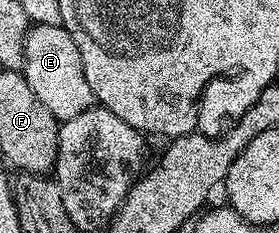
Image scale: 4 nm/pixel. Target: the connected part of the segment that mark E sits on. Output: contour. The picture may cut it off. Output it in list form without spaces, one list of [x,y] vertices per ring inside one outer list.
[[[33,25],[24,37],[23,59],[23,72],[27,83],[31,83],[31,91],[35,91],[35,99],[51,111],[56,121],[75,119],[75,115],[94,108],[95,98],[87,83],[87,75],[83,75],[79,47],[75,47],[75,39],[71,39],[63,26]]]

